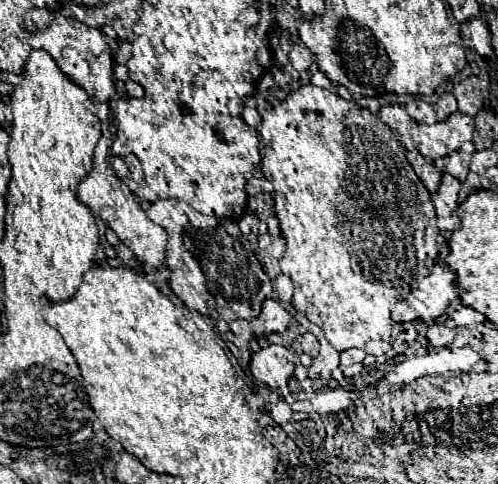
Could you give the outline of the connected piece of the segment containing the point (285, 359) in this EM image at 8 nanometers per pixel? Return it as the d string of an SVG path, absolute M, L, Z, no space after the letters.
M273 343L255 353L251 361L251 373L259 383L267 385L269 389L275 389L275 393L285 395L287 391L279 391L279 389L287 389L285 383L293 375L295 365L297 365L297 357L283 345Z

